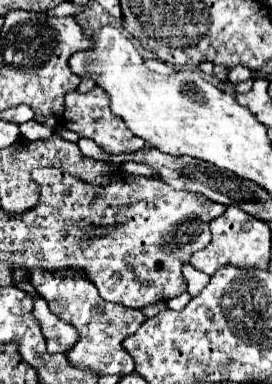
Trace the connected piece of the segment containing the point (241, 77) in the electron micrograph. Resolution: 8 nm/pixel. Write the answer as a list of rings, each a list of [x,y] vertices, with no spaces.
[[[236,66],[236,68],[232,68],[232,70],[228,72],[230,84],[240,84],[240,82],[244,82],[244,80],[248,80],[248,78],[252,78],[252,72],[250,72],[248,68],[244,68],[244,66]]]

